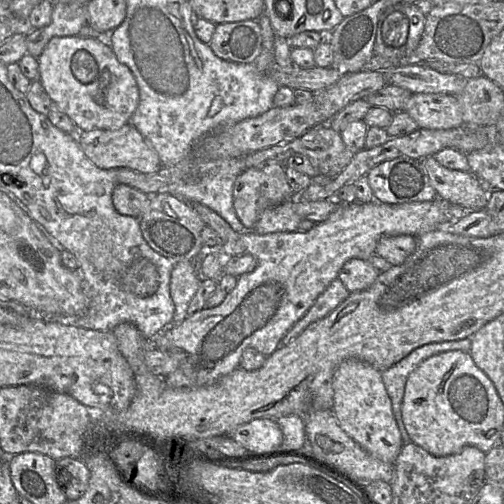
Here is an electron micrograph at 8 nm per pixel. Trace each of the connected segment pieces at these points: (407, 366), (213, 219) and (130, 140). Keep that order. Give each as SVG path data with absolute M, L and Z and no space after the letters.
M471 337L459 340L432 342L422 345L406 357L381 371L382 382L392 402L392 411L396 419L397 426L401 433L403 443L409 443L410 438L404 426L401 413L401 404L404 396L404 389L409 374L425 359L450 350L461 350L469 352L471 348Z
M436 197L432 201L388 204L373 200L371 202L354 201L341 203L340 206L323 222L316 223L307 232L274 232L258 234L254 231L236 232L216 212L209 207L191 204L204 224L213 229L222 242L241 241L246 252L257 260L256 268L238 277L236 287L227 294L224 301L213 308L204 308L187 316L180 324L170 325L156 337L152 344L166 353L173 361L173 371L165 376L165 383L171 388L209 386L239 367L242 353L247 348L254 348L268 357L280 346L281 339L289 329L298 322L318 296L338 277L338 274L350 259L368 260L375 254L377 243L382 236L411 235L443 228L458 220L466 213L459 205L452 205L446 200Z
M130 123L117 130L78 132L78 142L87 158L100 169L128 168L144 174L158 173L162 169L156 151Z

